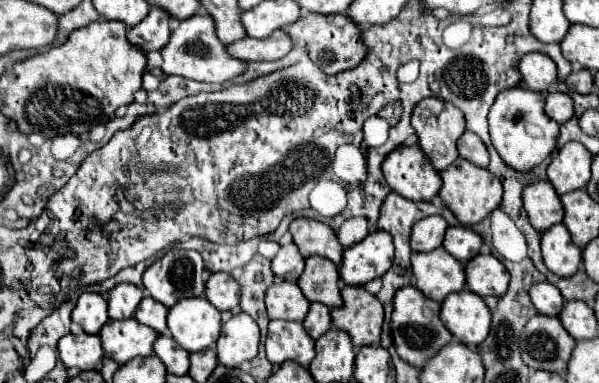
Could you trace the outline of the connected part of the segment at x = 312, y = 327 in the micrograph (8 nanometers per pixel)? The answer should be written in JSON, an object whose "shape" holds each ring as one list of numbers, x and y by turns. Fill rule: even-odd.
{"shape":[[313,302,305,320,303,320,303,326,307,330,307,334,317,340,321,334,325,334,329,328,331,328,331,318,329,318,329,308,323,306,321,302]]}

